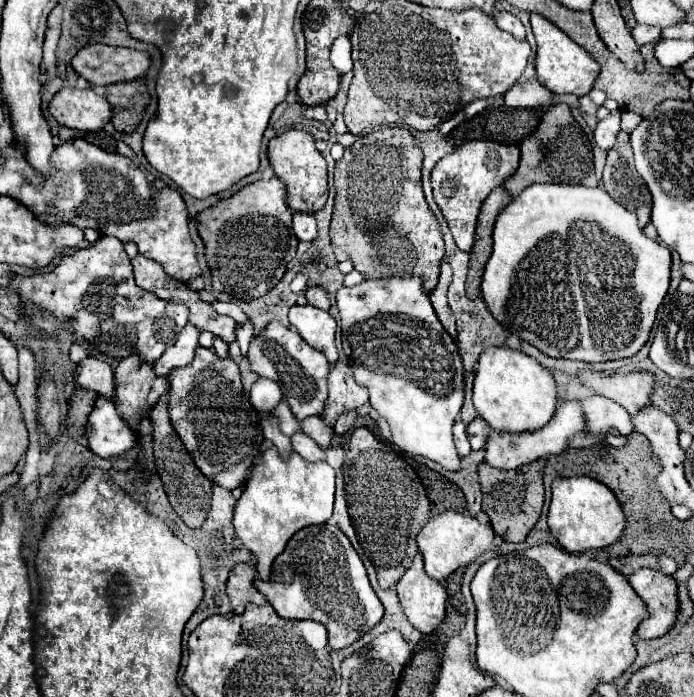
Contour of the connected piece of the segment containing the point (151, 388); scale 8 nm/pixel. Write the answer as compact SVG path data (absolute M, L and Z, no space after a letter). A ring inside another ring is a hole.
M136 356L122 358L114 372L116 410L132 430L138 432L140 420L168 392L166 378L156 376L150 364L140 364Z

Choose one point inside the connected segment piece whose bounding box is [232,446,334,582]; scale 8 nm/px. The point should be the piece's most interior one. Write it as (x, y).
(280, 498)

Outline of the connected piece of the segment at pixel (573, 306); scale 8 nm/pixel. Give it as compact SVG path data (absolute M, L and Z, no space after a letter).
M532 184L528 186L514 202L510 202L496 220L494 226L494 252L486 264L482 276L482 298L492 312L492 316L520 340L536 346L540 352L552 358L568 358L568 360L584 360L584 362L606 362L634 356L648 340L652 324L656 320L656 312L668 292L670 286L670 250L656 240L650 240L642 228L638 226L636 214L628 212L616 200L608 196L604 188L586 188L572 184Z

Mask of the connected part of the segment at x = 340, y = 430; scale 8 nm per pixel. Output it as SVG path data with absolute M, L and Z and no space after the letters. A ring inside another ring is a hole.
M350 411L339 416L336 424L334 425L334 431L336 434L343 435L353 429L353 425L357 413L355 411Z

